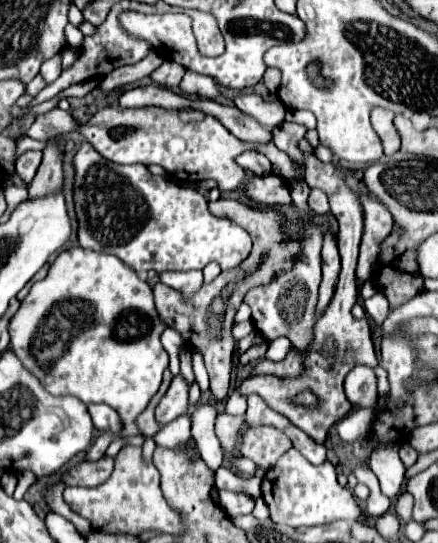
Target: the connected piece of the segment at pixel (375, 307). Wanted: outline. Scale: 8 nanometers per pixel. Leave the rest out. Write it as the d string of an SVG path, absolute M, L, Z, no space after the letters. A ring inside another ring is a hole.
M378 291L376 295L372 295L370 299L364 301L364 311L366 311L378 325L382 325L382 321L384 321L386 315L388 315L388 299Z

